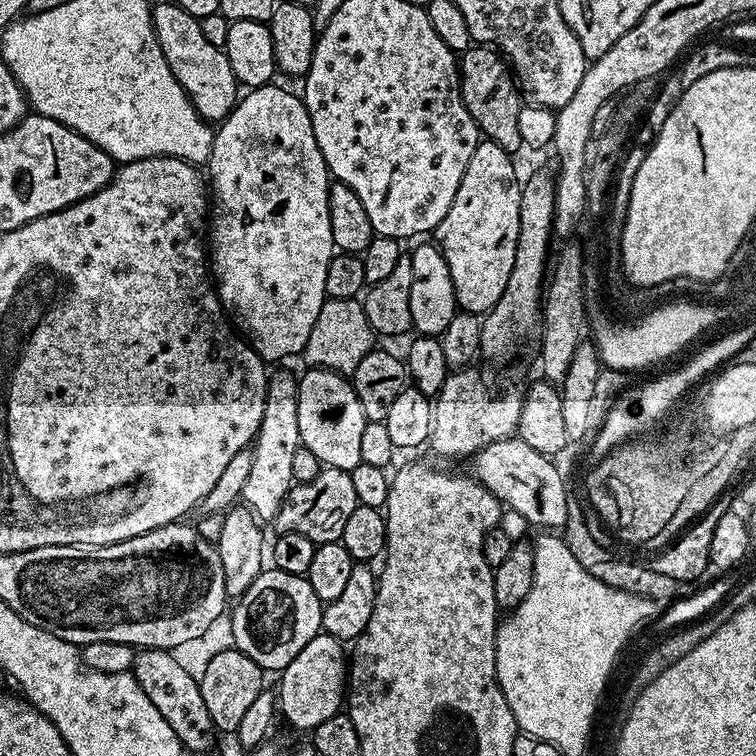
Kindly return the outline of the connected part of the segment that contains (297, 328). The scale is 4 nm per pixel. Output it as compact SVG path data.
M275 83L266 84L262 88L245 91L237 99L236 106L226 119L219 121L212 138L212 153L208 155L206 165L210 177L210 196L214 203L210 208L210 272L214 277L214 287L219 295L224 311L234 321L235 327L250 341L252 349L265 362L284 360L287 356L299 357L310 338L310 330L314 330L314 322L318 322L318 310L322 310L326 299L326 270L330 266L334 249L330 234L330 210L328 209L328 186L330 173L328 164L322 158L322 150L318 150L318 142L314 138L314 126L310 122L310 114L306 110L303 99L284 88L276 88Z

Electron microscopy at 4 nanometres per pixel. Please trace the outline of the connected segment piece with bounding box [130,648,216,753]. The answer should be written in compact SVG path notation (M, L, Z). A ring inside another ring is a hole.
M139 649L130 670L143 693L174 730L185 751L192 753L212 750L216 742L215 728L206 711L206 702L202 700L199 681L173 656L175 655L169 649Z

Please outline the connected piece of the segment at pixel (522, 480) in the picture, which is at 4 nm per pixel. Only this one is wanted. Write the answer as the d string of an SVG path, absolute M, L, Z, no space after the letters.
M508 436L498 442L490 442L471 457L471 475L500 499L505 509L513 508L524 520L541 524L544 530L563 529L566 522L566 498L570 488L564 485L565 477L555 469L549 457L538 454L522 442L519 436Z

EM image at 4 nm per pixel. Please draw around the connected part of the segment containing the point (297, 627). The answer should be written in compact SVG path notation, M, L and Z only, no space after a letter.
M275 566L260 571L258 578L254 578L254 582L250 582L248 589L233 604L236 605L233 608L231 605L230 608L230 616L232 612L231 643L268 674L282 673L284 668L290 666L290 662L298 657L302 648L322 632L320 623L324 609L318 594L314 594L310 582L305 577L286 574L281 568Z

